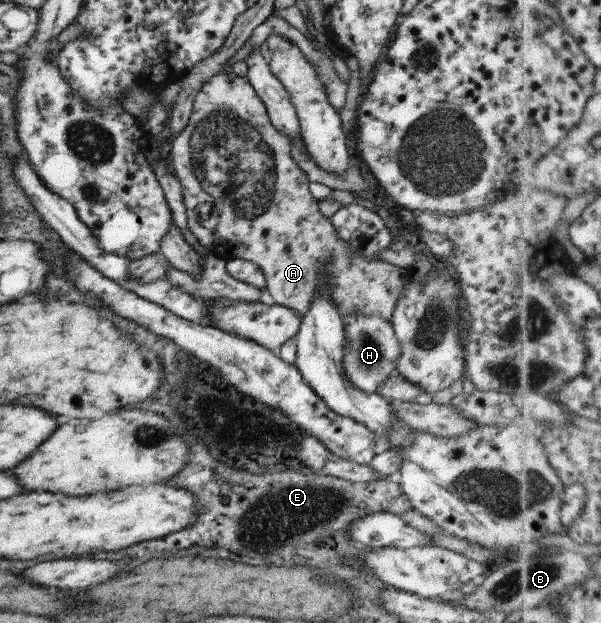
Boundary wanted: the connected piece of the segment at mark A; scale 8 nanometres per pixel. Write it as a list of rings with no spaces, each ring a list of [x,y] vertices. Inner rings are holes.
[[[221,72],[212,75],[204,84],[203,87],[196,93],[190,117],[185,128],[178,131],[178,134],[173,137],[169,157],[169,167],[171,171],[177,176],[179,184],[182,187],[182,196],[186,207],[186,224],[190,234],[197,238],[197,241],[206,249],[207,253],[214,254],[218,258],[225,260],[232,260],[233,258],[244,259],[254,263],[264,275],[266,281],[266,289],[269,295],[275,301],[275,304],[290,309],[299,319],[301,319],[310,309],[314,292],[316,291],[316,284],[320,273],[328,280],[326,283],[326,295],[331,298],[330,300],[336,307],[339,317],[341,319],[350,316],[357,312],[361,316],[376,315],[382,317],[384,320],[389,321],[392,316],[392,311],[398,302],[398,297],[402,294],[404,281],[406,280],[407,271],[404,268],[398,268],[383,260],[367,259],[364,255],[358,254],[347,242],[344,242],[339,234],[335,231],[331,220],[328,217],[323,217],[318,210],[318,201],[313,199],[310,194],[309,182],[303,171],[297,166],[289,156],[291,151],[288,137],[280,132],[268,118],[266,107],[251,87],[246,76],[238,76],[229,72]],[[213,214],[218,216],[217,224],[212,230],[203,228],[200,224],[207,221],[208,217]]]

